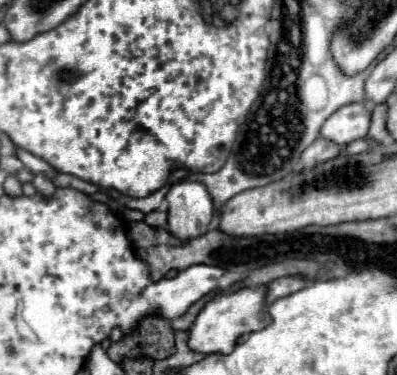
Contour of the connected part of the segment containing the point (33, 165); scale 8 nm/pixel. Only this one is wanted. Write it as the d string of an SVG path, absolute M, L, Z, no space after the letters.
M17 149L17 157L23 161L23 165L25 165L31 173L43 173L43 175L47 175L49 179L53 179L55 171L53 171L53 167L51 167L47 161L43 161L43 159L31 155L31 153L25 151L25 149Z

